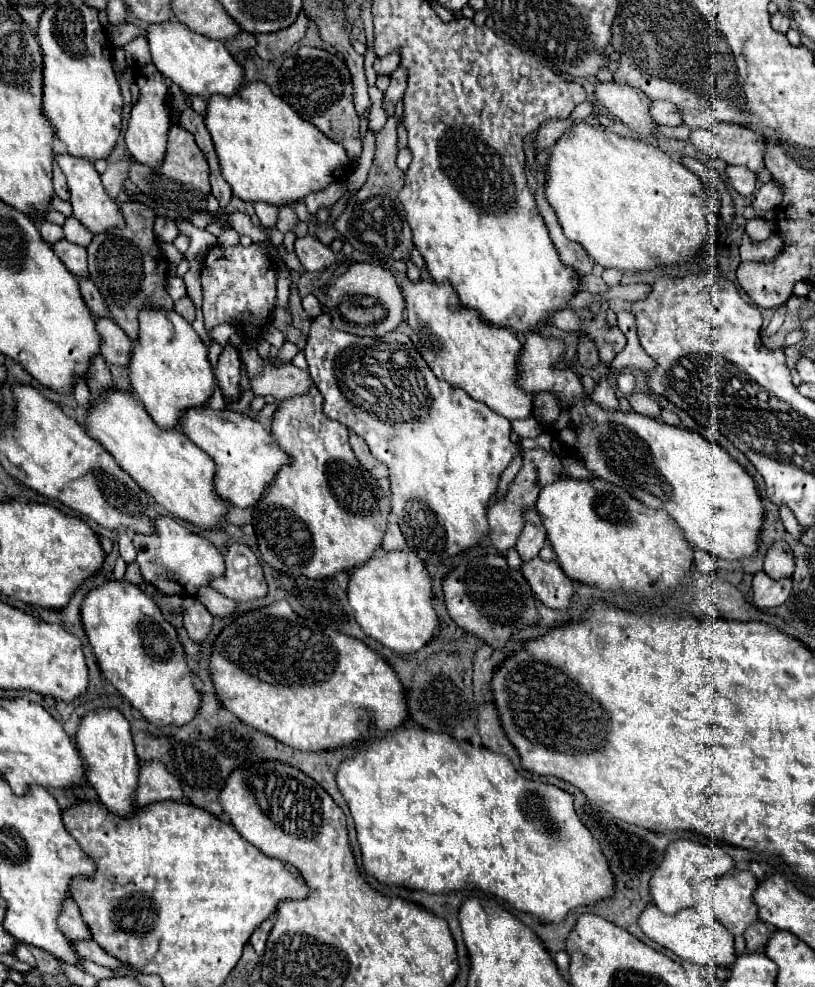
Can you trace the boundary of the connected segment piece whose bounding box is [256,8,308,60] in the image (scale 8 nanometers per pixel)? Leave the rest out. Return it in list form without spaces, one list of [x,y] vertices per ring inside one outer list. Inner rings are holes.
[[[302,8],[298,18],[288,30],[280,30],[274,34],[258,34],[258,46],[256,54],[262,60],[276,60],[282,54],[286,54],[294,44],[297,44],[305,35],[308,27],[308,18],[304,16]]]

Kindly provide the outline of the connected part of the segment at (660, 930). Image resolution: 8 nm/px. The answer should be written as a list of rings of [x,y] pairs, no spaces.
[[[648,904],[648,910],[642,912],[640,916],[640,928],[648,938],[658,942],[660,946],[672,950],[676,956],[694,962],[694,964],[716,964],[730,968],[736,960],[734,952],[734,936],[718,922],[712,918],[712,924],[702,924],[702,918],[696,910],[682,910],[680,914],[664,914],[660,912],[654,904]]]

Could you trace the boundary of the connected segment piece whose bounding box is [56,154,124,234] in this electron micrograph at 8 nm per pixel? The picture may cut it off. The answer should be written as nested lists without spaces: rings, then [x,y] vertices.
[[[70,154],[64,156],[56,156],[58,166],[62,168],[62,172],[66,174],[68,180],[68,188],[70,188],[70,202],[74,208],[74,218],[84,224],[92,234],[100,234],[112,228],[124,228],[124,216],[120,206],[116,204],[116,200],[112,200],[102,182],[100,182],[100,174],[94,170],[94,164],[84,160],[84,158],[74,158]]]

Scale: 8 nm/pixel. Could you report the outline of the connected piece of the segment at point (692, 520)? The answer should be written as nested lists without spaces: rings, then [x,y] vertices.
[[[536,332],[526,334],[524,376],[520,378],[520,384],[524,384],[534,394],[540,394],[544,390],[554,390],[556,396],[560,398],[562,414],[558,422],[550,426],[552,434],[562,444],[574,448],[584,460],[584,466],[592,470],[598,478],[626,488],[636,500],[640,500],[650,508],[666,510],[676,520],[676,524],[684,530],[686,540],[696,548],[706,550],[730,562],[742,558],[754,558],[758,552],[758,534],[762,530],[764,506],[756,490],[754,478],[740,466],[740,462],[736,462],[722,446],[700,436],[698,432],[670,426],[664,424],[662,420],[654,420],[636,412],[624,414],[620,410],[618,412],[600,410],[588,396],[584,396],[582,384],[570,368],[562,368],[562,370],[552,368],[552,364],[562,360],[562,354],[564,354],[564,344],[560,340],[544,338]]]

